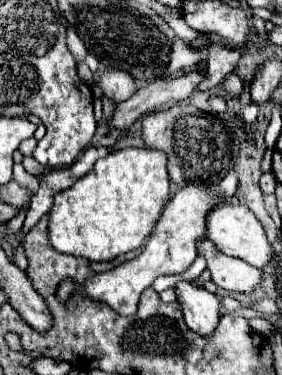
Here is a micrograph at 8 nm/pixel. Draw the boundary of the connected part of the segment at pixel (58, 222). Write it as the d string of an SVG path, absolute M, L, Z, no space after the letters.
M119 149L111 151L105 159L97 161L93 167L93 173L87 173L81 177L73 187L55 193L53 207L49 211L49 227L47 237L55 251L83 257L91 263L103 263L103 261L115 261L119 255L125 255L129 251L135 251L141 247L143 239L151 235L157 219L161 217L163 205L169 201L169 175L165 167L165 153L155 149Z

